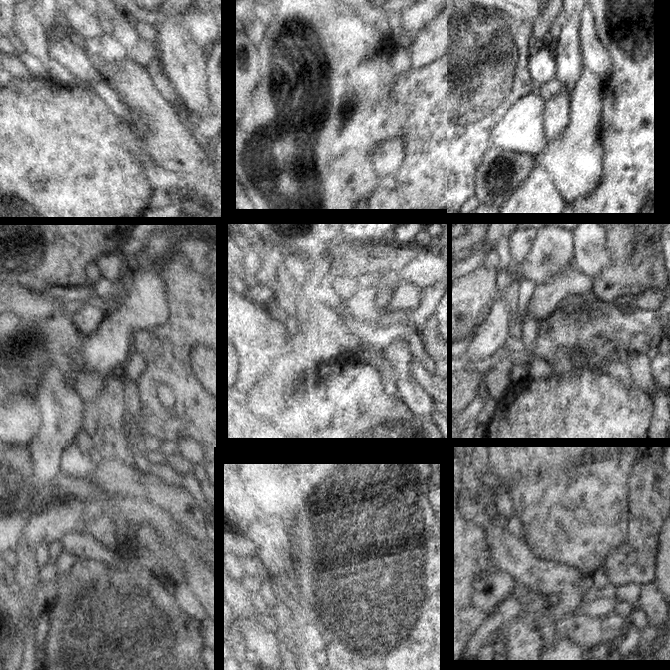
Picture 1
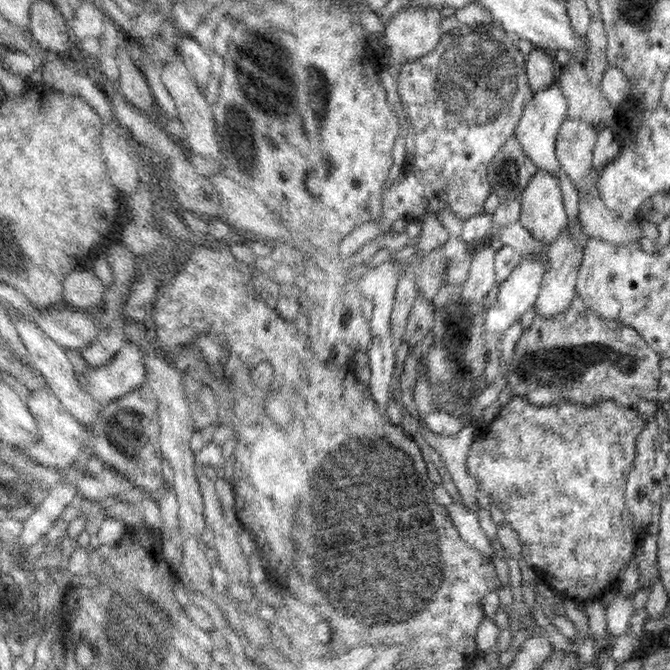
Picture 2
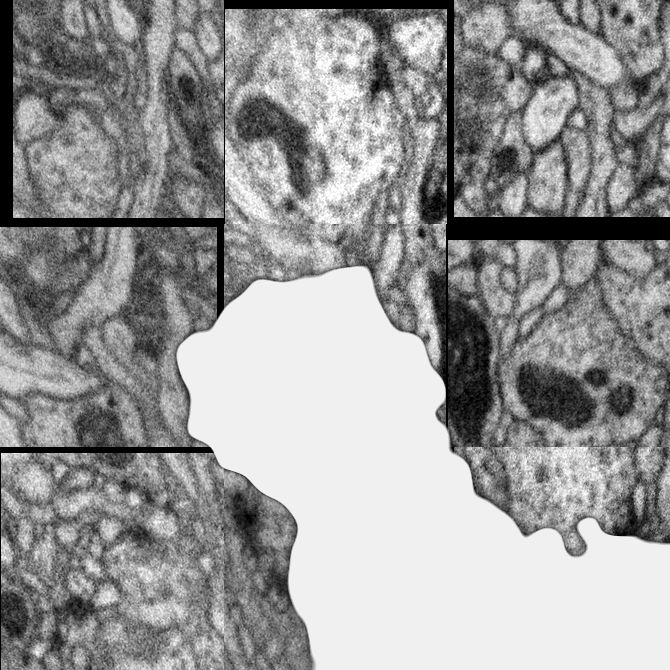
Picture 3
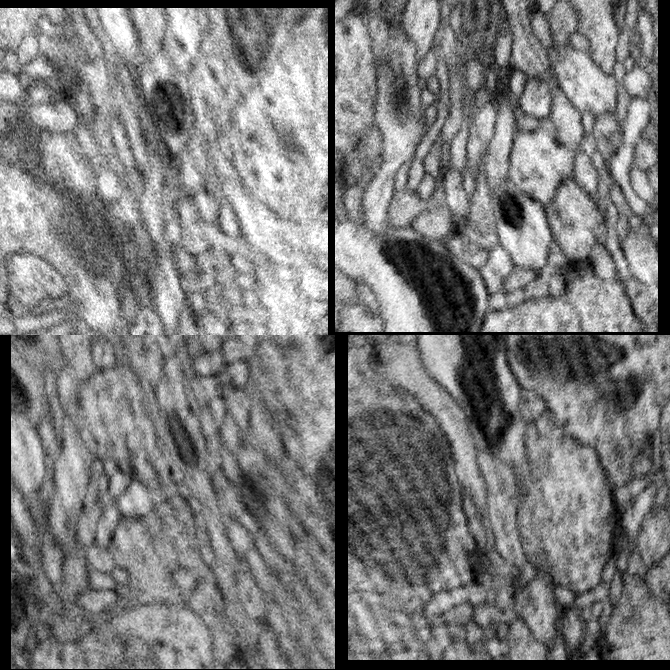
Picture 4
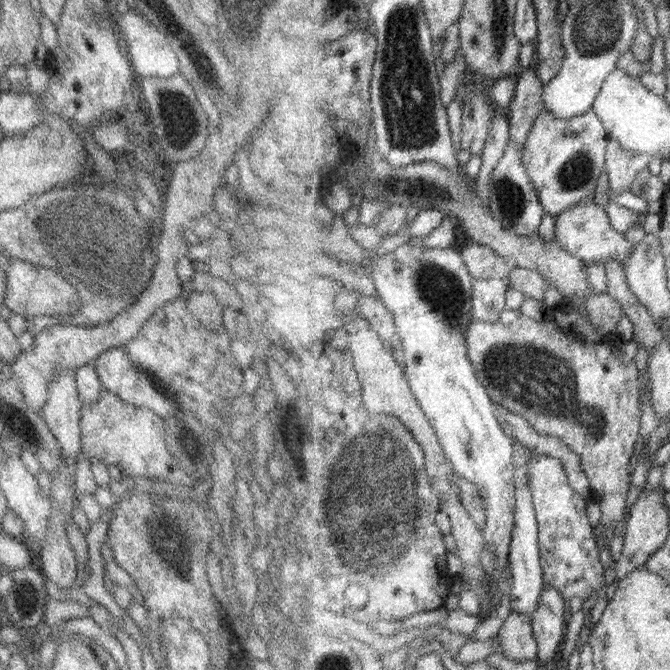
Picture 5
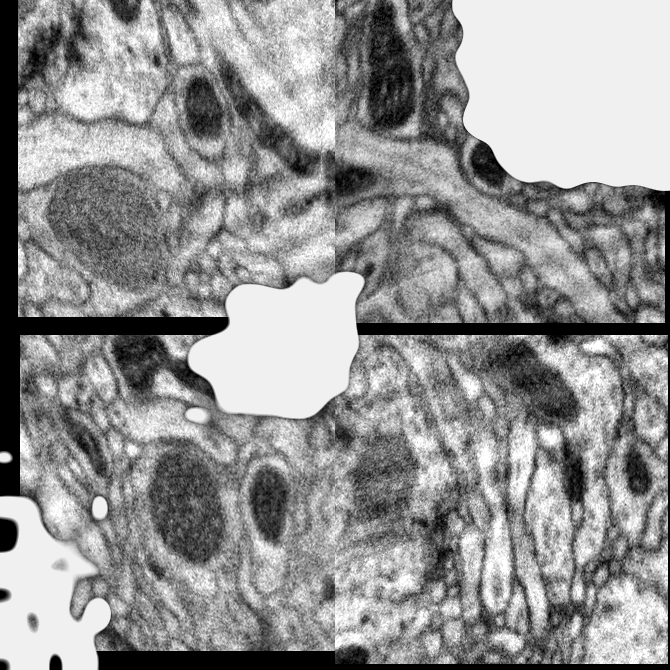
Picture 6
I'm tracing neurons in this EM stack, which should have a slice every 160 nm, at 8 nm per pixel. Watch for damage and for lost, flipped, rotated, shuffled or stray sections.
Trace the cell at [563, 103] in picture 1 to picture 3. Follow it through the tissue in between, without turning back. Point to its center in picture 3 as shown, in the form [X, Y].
[578, 143]

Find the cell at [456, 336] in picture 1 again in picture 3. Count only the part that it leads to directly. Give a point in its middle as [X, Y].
[500, 303]

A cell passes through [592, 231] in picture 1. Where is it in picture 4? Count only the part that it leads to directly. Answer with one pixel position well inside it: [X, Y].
[537, 100]

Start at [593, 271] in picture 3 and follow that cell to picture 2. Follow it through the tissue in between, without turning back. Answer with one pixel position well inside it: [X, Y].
[566, 256]

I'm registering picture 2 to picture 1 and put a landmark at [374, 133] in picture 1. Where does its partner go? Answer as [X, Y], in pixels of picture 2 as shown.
[355, 139]

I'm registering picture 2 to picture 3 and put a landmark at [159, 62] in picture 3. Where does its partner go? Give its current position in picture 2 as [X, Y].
[132, 70]

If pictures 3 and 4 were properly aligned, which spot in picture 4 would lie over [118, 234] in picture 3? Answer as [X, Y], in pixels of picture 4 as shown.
[116, 229]

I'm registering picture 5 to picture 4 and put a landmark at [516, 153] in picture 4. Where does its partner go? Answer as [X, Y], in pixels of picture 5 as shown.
[529, 158]

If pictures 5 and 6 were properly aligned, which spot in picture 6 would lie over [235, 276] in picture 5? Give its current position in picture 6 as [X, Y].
[244, 276]

